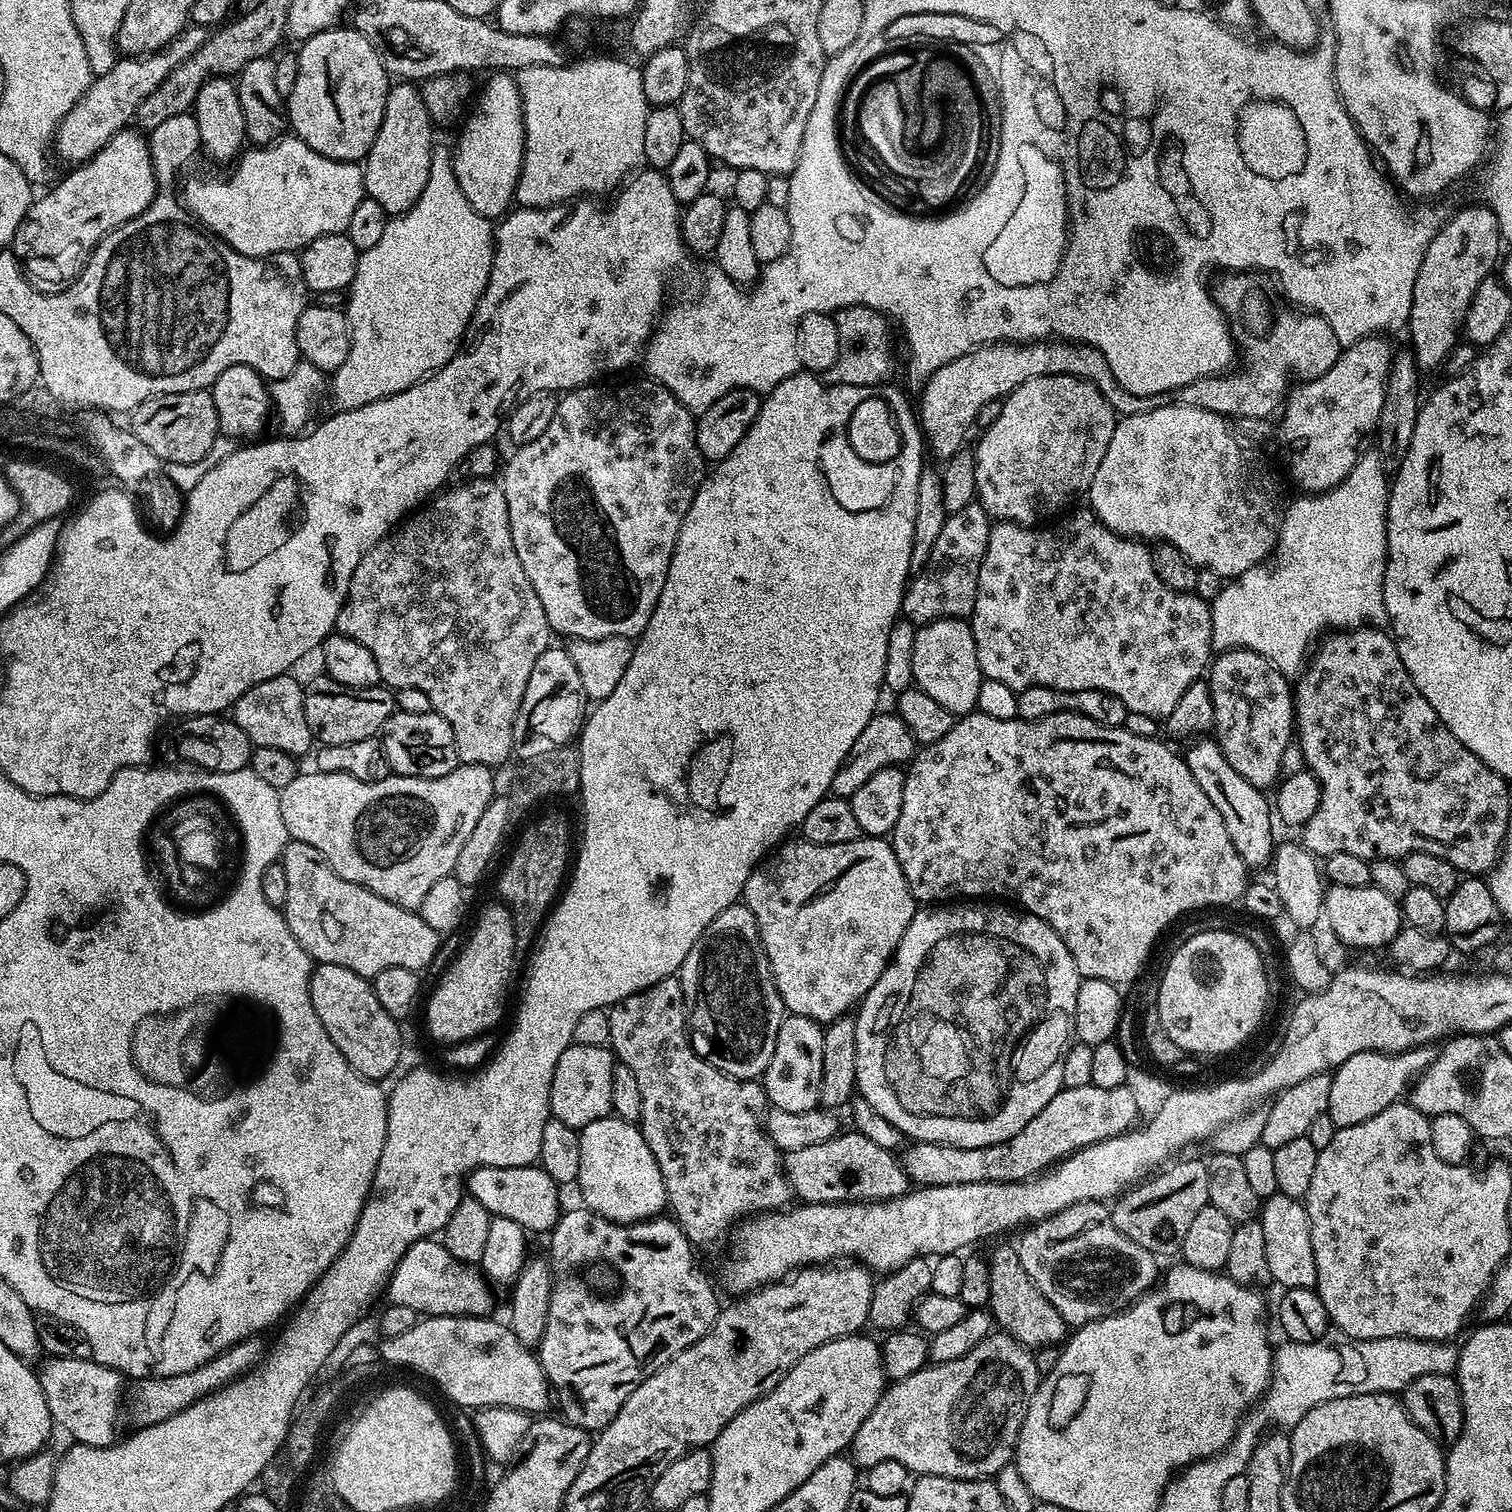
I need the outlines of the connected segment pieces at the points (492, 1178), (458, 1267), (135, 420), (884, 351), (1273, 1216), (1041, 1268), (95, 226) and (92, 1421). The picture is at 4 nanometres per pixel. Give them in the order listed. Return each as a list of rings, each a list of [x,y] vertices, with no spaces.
[[[521,1162],[512,1168],[499,1168],[498,1166],[486,1166],[475,1168],[466,1177],[466,1192],[469,1197],[482,1206],[492,1216],[510,1218],[510,1222],[518,1222],[529,1233],[551,1233],[552,1228],[560,1221],[562,1205],[560,1205],[561,1189],[546,1174],[546,1170],[539,1166],[527,1168],[527,1163]]]
[[[436,1238],[414,1242],[396,1264],[386,1285],[387,1299],[398,1306],[410,1306],[425,1316],[488,1316],[492,1308],[493,1285],[479,1267],[456,1260]]]
[[[208,390],[153,396],[137,406],[130,419],[131,432],[146,442],[146,446],[150,446],[165,465],[189,464],[198,462],[198,458],[206,458],[206,450],[210,450],[221,435],[218,410]]]
[[[855,304],[837,309],[834,320],[838,330],[839,354],[830,369],[821,373],[822,381],[828,385],[866,385],[871,388],[885,383],[892,368],[887,317],[865,304]]]
[[[1277,1191],[1263,1201],[1258,1219],[1262,1226],[1262,1234],[1266,1234],[1266,1266],[1270,1266],[1272,1280],[1280,1283],[1281,1289],[1315,1288],[1314,1246],[1310,1246],[1310,1222],[1303,1203]]]
[[[1087,1200],[1074,1206],[1066,1206],[1053,1216],[1035,1221],[1029,1228],[1032,1229],[1021,1238],[1020,1244],[1015,1245],[1018,1258],[1022,1262],[1022,1270],[1026,1270],[1034,1286],[1038,1286],[1042,1294],[1046,1294],[1054,1310],[1062,1314],[1069,1326],[1087,1324],[1089,1320],[1101,1320],[1113,1316],[1115,1312],[1124,1311],[1144,1293],[1152,1291],[1161,1275],[1162,1268],[1156,1265],[1157,1253],[1126,1238],[1126,1234],[1122,1234],[1122,1230],[1114,1226],[1109,1205],[1099,1200]]]
[[[132,126],[114,134],[114,138],[110,138],[110,142],[106,142],[98,154],[69,172],[72,173],[62,177],[60,184],[54,185],[45,196],[37,195],[33,199],[10,245],[10,251],[19,260],[29,286],[47,296],[67,290],[78,279],[80,271],[88,265],[98,242],[102,242],[102,238],[106,238],[106,234],[118,226],[130,222],[130,218],[138,218],[138,214],[150,206],[158,191],[145,133]]]
[[[83,1355],[54,1356],[39,1365],[38,1375],[46,1406],[52,1415],[53,1425],[69,1432],[75,1443],[105,1448],[116,1443],[116,1427],[122,1420],[122,1405],[126,1400],[126,1380],[110,1366],[85,1358]]]

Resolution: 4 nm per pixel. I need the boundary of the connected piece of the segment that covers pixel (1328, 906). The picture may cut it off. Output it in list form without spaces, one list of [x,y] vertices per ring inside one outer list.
[[[1331,885],[1324,894],[1323,919],[1326,924],[1328,920],[1333,934],[1348,948],[1387,949],[1402,927],[1400,905],[1397,900],[1371,886],[1355,888]]]

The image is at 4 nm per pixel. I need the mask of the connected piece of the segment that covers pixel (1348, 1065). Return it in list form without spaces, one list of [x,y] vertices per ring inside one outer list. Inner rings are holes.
[[[1425,1046],[1395,1054],[1359,1052],[1346,1058],[1346,1062],[1339,1064],[1331,1073],[1330,1102],[1326,1115],[1335,1122],[1337,1128],[1358,1126],[1358,1122],[1374,1118],[1374,1114],[1397,1103],[1403,1097],[1400,1095],[1409,1091],[1416,1077],[1430,1066],[1433,1055],[1433,1049]]]

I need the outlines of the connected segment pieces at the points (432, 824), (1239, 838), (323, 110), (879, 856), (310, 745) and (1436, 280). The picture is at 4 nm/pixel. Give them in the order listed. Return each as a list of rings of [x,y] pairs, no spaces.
[[[457,763],[450,774],[442,774],[442,778],[390,774],[378,782],[362,782],[341,772],[309,770],[305,776],[297,774],[290,786],[279,789],[282,822],[286,822],[291,839],[314,846],[346,882],[354,882],[386,898],[386,902],[416,910],[422,898],[426,898],[426,890],[430,890],[438,878],[452,875],[462,845],[470,838],[470,830],[474,830],[478,818],[482,818],[482,810],[486,810],[492,800],[492,776],[493,769],[462,763]]]
[[[1200,738],[1189,752],[1186,759],[1190,766],[1190,774],[1194,774],[1198,786],[1214,802],[1218,814],[1222,814],[1222,822],[1226,822],[1226,834],[1230,834],[1230,842],[1234,842],[1234,850],[1242,858],[1242,862],[1249,869],[1255,870],[1269,863],[1274,851],[1274,839],[1272,840],[1272,820],[1274,824],[1274,808],[1261,789],[1256,788],[1230,762],[1226,762],[1226,754],[1217,746],[1215,739]]]
[[[344,27],[327,28],[325,32],[314,34],[299,45],[296,57],[298,79],[294,81],[294,90],[286,98],[286,115],[291,131],[302,142],[306,142],[310,150],[326,158],[360,162],[368,155],[370,146],[374,146],[378,126],[382,126],[390,73],[366,37],[355,27]]]
[[[803,838],[791,840],[781,843],[771,855],[753,868],[744,887],[742,902],[750,910],[750,914],[756,916],[760,941],[770,962],[772,977],[785,1009],[793,1016],[809,1016],[817,1024],[827,1026],[838,1017],[849,1015],[863,1000],[864,995],[872,989],[874,982],[878,982],[878,978],[888,969],[888,963],[896,952],[898,942],[902,942],[902,934],[906,934],[906,926],[910,926],[918,910],[918,901],[910,894],[910,886],[902,874],[902,866],[898,866],[898,858],[887,839],[861,838],[854,842],[842,842],[838,846],[822,846]]]
[[[292,674],[258,682],[258,686],[246,690],[246,694],[236,699],[230,712],[231,719],[235,720],[238,726],[242,726],[242,730],[246,730],[255,747],[271,746],[274,750],[286,750],[286,754],[303,758],[314,748],[314,737],[310,726],[306,723],[304,690],[305,685],[299,684]]]
[[[1468,206],[1445,221],[1423,255],[1422,266],[1414,282],[1414,298],[1410,302],[1410,318],[1406,333],[1412,339],[1410,351],[1416,357],[1421,373],[1439,369],[1447,356],[1462,340],[1466,310],[1485,277],[1499,263],[1502,251],[1500,222],[1491,207]]]

